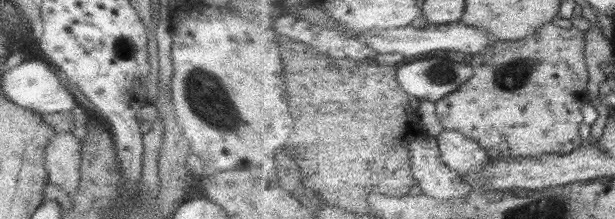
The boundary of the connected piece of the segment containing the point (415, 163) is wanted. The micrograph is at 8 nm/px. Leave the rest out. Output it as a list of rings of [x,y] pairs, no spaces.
[[[427,135],[411,143],[411,163],[414,179],[421,191],[435,199],[465,199],[474,188],[464,183],[464,177],[443,161],[437,137]]]

